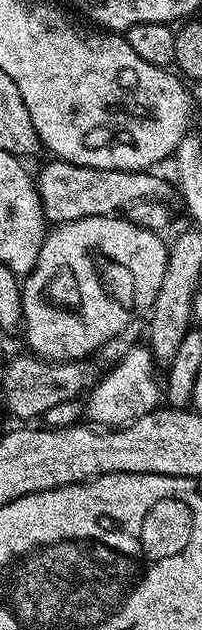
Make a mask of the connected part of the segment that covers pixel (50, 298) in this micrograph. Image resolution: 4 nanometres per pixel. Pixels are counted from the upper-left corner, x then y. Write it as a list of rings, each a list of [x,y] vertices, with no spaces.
[[[110,214],[67,220],[65,223],[56,224],[46,234],[43,245],[39,249],[39,261],[35,261],[35,269],[31,269],[31,273],[24,276],[23,282],[20,284],[23,332],[25,331],[25,339],[29,342],[28,350],[33,355],[50,361],[84,360],[86,357],[97,353],[105,342],[111,340],[111,337],[122,331],[123,326],[135,317],[135,313],[148,312],[149,308],[153,306],[155,293],[159,293],[159,285],[163,285],[163,273],[167,269],[169,248],[166,240],[161,240],[162,236],[158,232],[141,228],[139,225],[129,222],[125,217],[117,218]]]

